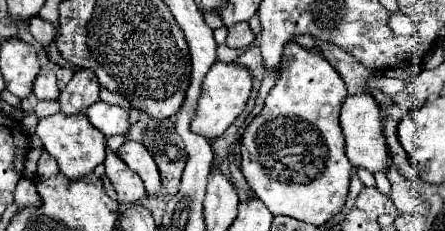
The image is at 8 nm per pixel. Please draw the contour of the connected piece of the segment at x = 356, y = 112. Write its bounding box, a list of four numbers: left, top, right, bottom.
[340,95,392,175]

